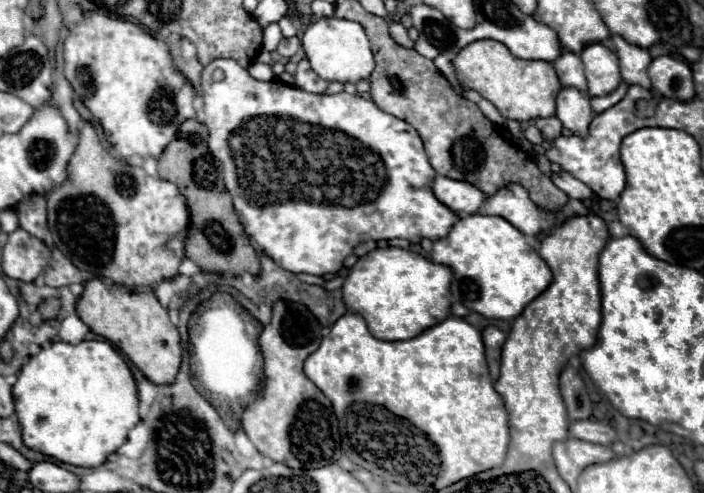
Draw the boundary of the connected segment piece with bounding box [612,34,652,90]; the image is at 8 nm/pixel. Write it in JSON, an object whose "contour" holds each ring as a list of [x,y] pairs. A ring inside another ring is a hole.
{"contour":[[[614,34],[612,36],[616,48],[618,48],[618,58],[620,58],[620,72],[622,72],[622,80],[626,84],[638,84],[646,90],[650,90],[650,78],[648,78],[648,66],[652,62],[648,50],[638,48],[628,44],[622,36]]]}

